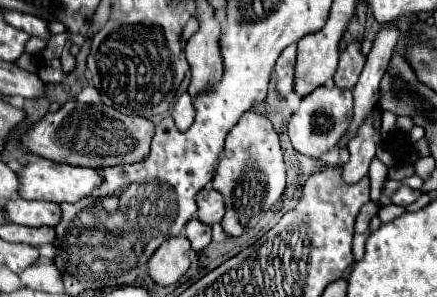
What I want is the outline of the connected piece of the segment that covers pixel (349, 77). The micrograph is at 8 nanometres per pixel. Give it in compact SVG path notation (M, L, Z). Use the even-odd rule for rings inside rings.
M354 41L339 56L338 68L334 75L334 84L342 89L352 89L364 67L364 55L360 55L360 43Z

